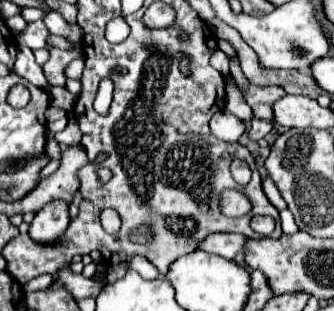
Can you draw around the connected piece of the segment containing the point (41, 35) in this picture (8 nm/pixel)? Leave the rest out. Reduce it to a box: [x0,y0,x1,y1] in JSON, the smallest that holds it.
[19,21,47,49]

